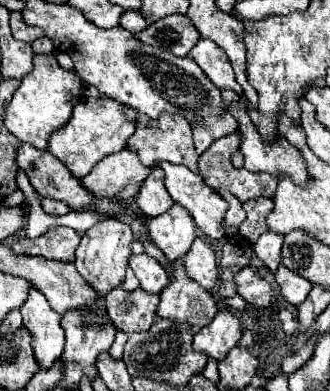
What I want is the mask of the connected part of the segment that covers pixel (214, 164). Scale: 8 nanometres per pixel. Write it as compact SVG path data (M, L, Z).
M234 132L234 134L226 134L226 136L222 136L222 138L218 138L202 156L200 156L200 160L198 160L198 170L200 170L200 174L204 176L204 180L206 180L206 184L210 186L210 188L214 188L214 190L226 190L228 188L228 192L230 194L234 194L240 202L246 202L246 200L252 200L252 198L262 198L262 196L274 196L274 192L276 192L276 184L278 184L278 180L274 178L274 176L268 176L268 174L256 174L256 172L248 172L246 168L234 168L234 164L232 164L232 154L238 150L238 146L240 146L240 138L238 138L238 132Z

